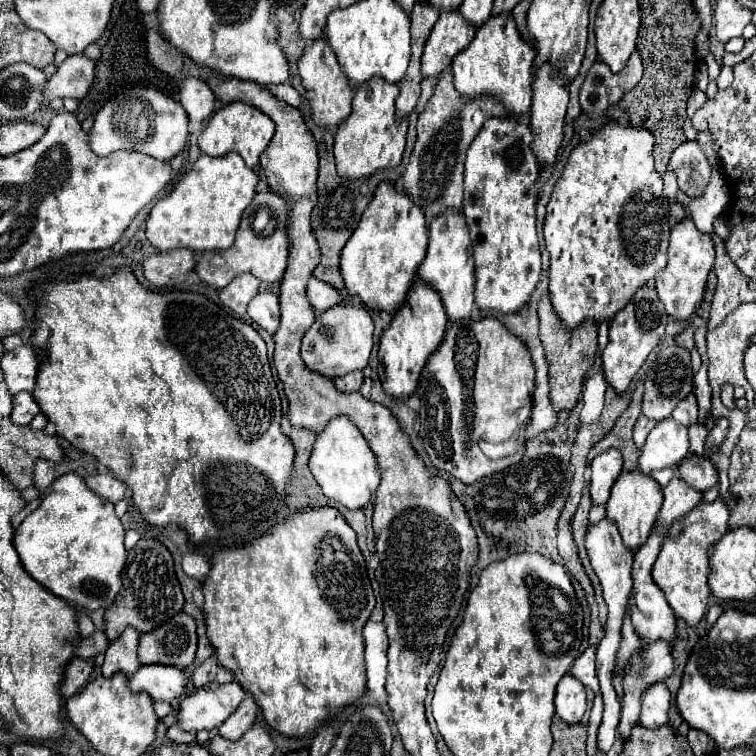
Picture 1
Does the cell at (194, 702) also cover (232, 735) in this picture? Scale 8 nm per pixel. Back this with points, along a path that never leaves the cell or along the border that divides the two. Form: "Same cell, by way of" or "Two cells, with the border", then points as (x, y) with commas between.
Two cells, with the border (217, 732), (219, 727), (239, 708), (246, 694)

